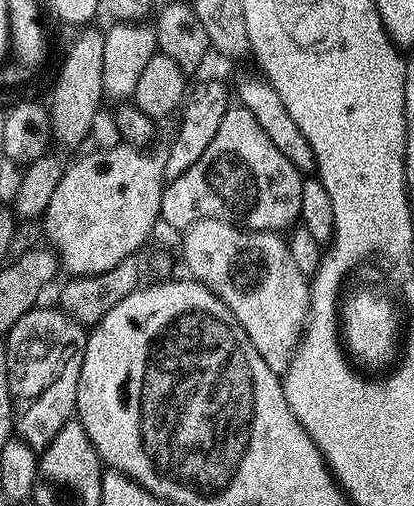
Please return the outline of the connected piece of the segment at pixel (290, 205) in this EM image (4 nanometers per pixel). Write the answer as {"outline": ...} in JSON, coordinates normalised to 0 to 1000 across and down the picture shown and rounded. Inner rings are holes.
{"outline":[[[558,211],[541,227],[541,237],[531,241],[531,251],[522,257],[522,275],[512,275],[512,291],[505,292],[507,306],[536,298],[570,302],[618,346],[614,413],[575,413],[589,417],[589,425],[580,425],[589,433],[582,451],[616,457],[691,457],[722,435],[732,344],[713,326],[696,322],[696,314],[686,314],[667,283],[657,283],[657,275],[647,275],[647,265],[628,251],[628,243],[618,243],[609,219]]]}

